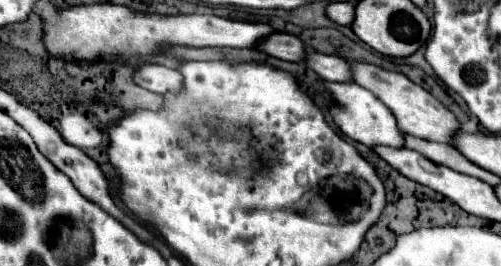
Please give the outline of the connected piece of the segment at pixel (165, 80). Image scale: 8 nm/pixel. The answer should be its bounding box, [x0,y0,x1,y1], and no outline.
[134,64,182,94]

